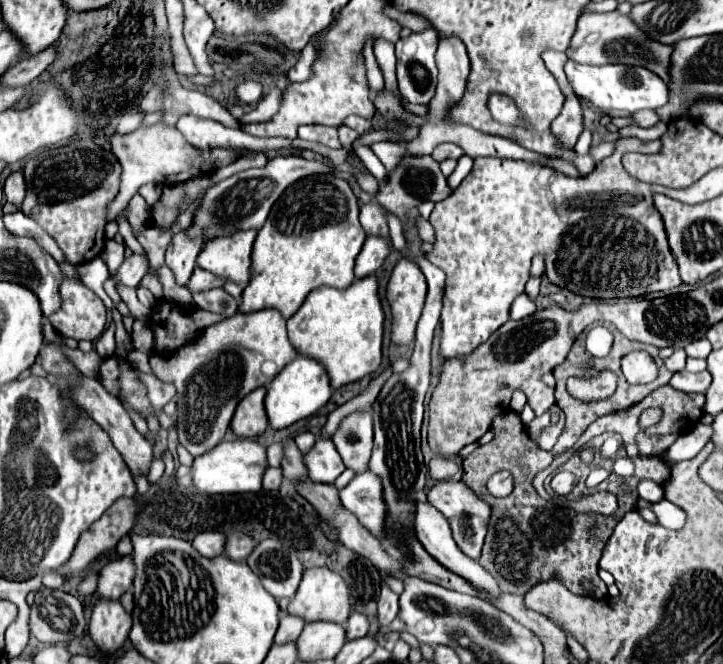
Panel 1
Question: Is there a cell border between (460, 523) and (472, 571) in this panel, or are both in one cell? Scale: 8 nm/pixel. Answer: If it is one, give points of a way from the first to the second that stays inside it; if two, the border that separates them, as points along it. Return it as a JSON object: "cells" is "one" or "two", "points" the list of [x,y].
{"cells":"two","points":[[430,505],[439,510],[448,519],[448,524],[458,548],[466,556],[479,560]]}

